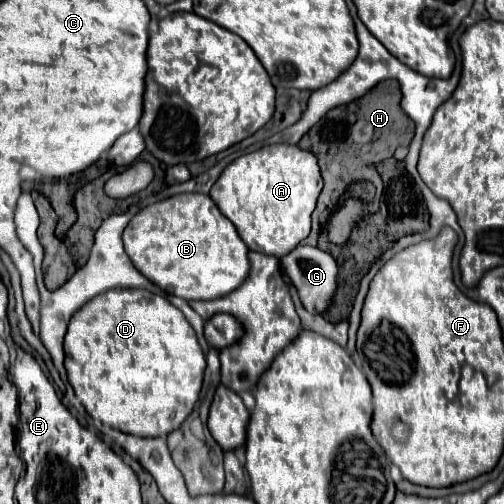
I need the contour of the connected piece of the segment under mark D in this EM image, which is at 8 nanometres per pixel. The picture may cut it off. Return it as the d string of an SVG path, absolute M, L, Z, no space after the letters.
M111 290L81 306L69 322L65 354L67 378L87 414L105 426L141 438L165 438L173 430L181 428L199 400L203 372L207 366L195 330L185 320L183 312L167 298L149 290Z

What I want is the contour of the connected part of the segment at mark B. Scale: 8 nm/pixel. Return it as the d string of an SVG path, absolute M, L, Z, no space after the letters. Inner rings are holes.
M177 194L143 208L123 232L133 266L167 294L185 300L217 300L237 290L249 276L249 248L205 194Z

